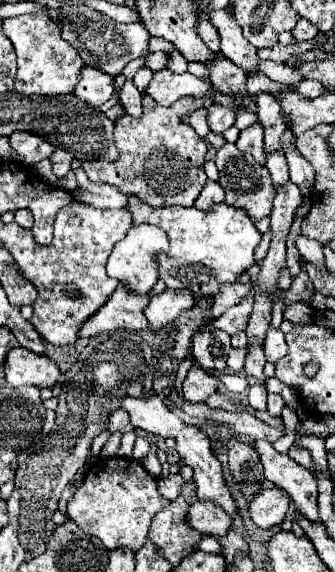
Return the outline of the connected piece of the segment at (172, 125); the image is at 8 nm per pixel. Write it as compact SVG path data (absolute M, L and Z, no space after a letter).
M144 93L142 117L132 117L124 113L114 123L114 145L118 149L118 159L82 163L88 179L116 185L122 193L134 195L152 207L192 207L206 181L204 157L208 151L206 141L198 137L194 127L188 123L188 117L196 111L194 101L196 99L188 95L178 99L172 107L162 107Z

